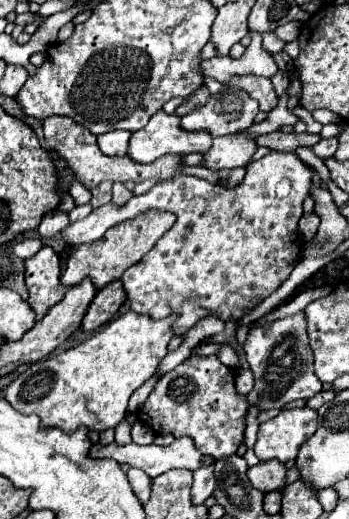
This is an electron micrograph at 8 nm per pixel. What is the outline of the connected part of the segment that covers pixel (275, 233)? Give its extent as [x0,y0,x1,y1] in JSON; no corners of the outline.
[62,153,312,337]

